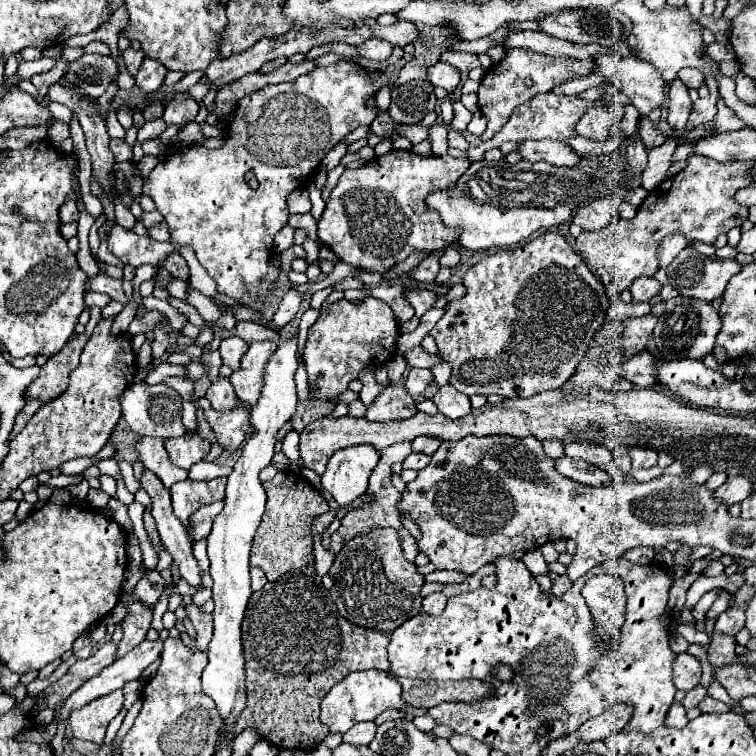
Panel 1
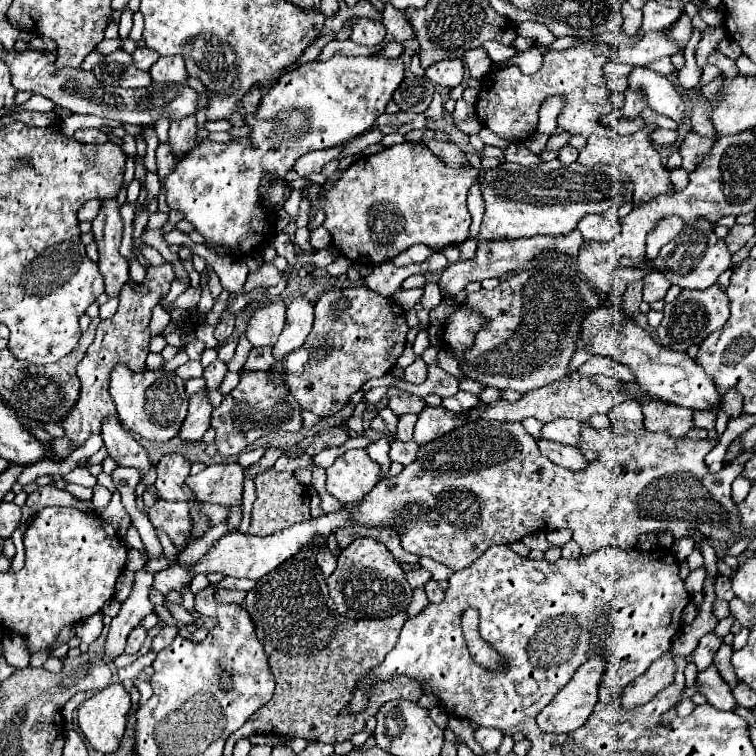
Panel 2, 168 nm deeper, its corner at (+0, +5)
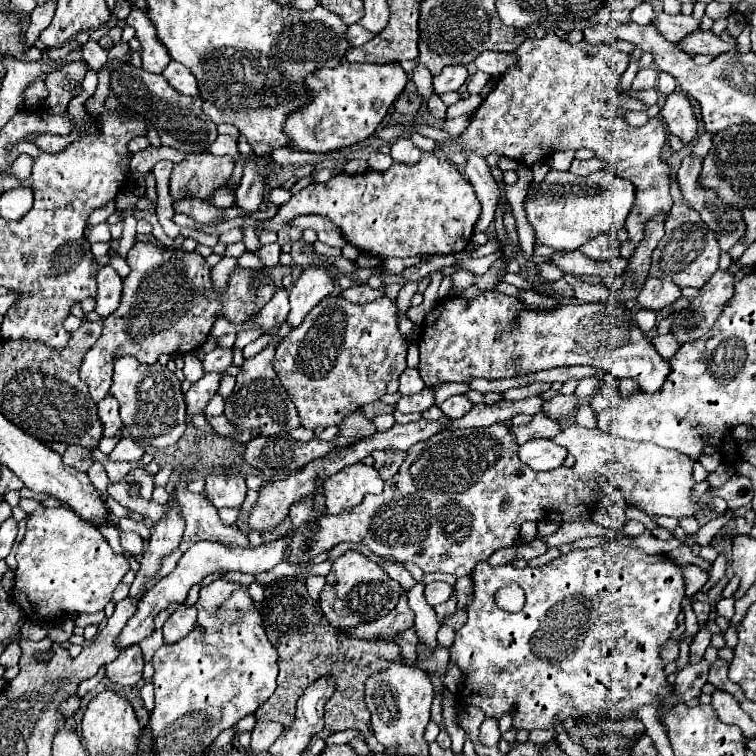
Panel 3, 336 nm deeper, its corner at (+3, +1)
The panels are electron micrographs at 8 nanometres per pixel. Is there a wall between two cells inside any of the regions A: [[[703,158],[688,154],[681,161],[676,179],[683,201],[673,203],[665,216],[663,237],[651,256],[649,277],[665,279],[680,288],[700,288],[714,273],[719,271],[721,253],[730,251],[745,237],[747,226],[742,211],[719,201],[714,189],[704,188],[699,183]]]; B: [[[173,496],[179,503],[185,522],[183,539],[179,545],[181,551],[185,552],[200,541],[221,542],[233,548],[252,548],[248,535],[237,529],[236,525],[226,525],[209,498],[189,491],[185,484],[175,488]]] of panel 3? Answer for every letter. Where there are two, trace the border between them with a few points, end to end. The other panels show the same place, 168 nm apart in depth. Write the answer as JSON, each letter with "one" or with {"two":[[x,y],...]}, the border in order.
{"A":{"two":[[683,200],[716,235],[717,245],[721,252]]},"B":"one"}

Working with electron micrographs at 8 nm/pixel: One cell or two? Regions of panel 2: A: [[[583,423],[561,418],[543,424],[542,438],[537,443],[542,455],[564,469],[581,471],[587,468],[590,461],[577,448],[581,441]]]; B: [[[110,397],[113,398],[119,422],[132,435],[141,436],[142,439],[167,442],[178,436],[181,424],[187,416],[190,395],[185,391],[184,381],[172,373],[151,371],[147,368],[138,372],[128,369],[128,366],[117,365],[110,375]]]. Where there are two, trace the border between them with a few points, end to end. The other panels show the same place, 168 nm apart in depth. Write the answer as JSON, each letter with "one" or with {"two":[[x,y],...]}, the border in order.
{"A":{"two":[[542,438],[559,442],[576,447]]},"B":"one"}

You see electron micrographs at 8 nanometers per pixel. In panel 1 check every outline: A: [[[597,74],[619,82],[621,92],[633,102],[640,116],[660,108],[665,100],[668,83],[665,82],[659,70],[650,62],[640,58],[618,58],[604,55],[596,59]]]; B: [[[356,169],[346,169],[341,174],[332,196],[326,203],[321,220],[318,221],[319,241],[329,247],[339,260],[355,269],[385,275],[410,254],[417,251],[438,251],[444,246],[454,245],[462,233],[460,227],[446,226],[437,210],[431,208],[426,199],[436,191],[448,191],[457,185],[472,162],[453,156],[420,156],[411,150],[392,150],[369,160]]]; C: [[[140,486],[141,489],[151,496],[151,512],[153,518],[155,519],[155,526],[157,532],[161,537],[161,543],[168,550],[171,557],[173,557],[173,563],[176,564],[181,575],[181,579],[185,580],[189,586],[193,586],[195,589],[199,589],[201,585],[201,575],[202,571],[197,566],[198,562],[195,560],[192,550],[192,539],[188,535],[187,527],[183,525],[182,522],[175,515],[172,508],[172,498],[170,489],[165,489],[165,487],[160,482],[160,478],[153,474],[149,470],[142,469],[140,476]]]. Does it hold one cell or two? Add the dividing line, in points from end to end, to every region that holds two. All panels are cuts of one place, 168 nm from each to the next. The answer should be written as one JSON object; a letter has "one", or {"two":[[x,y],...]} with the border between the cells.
{"A":"one","B":"one","C":"one"}

